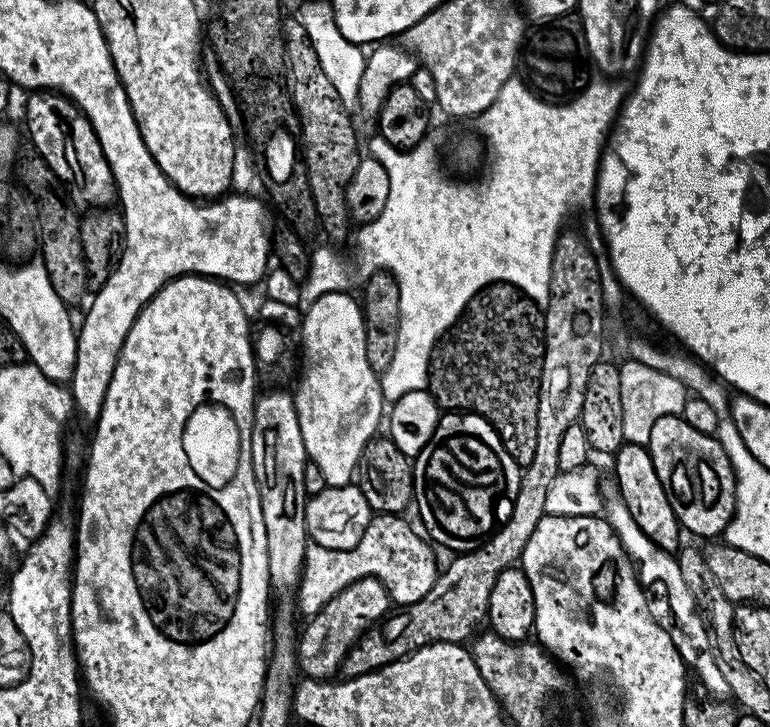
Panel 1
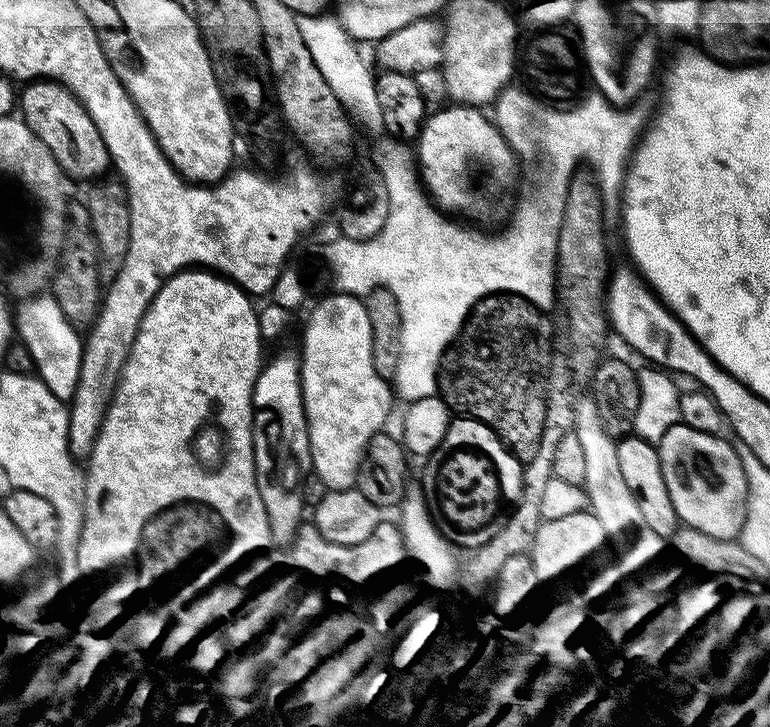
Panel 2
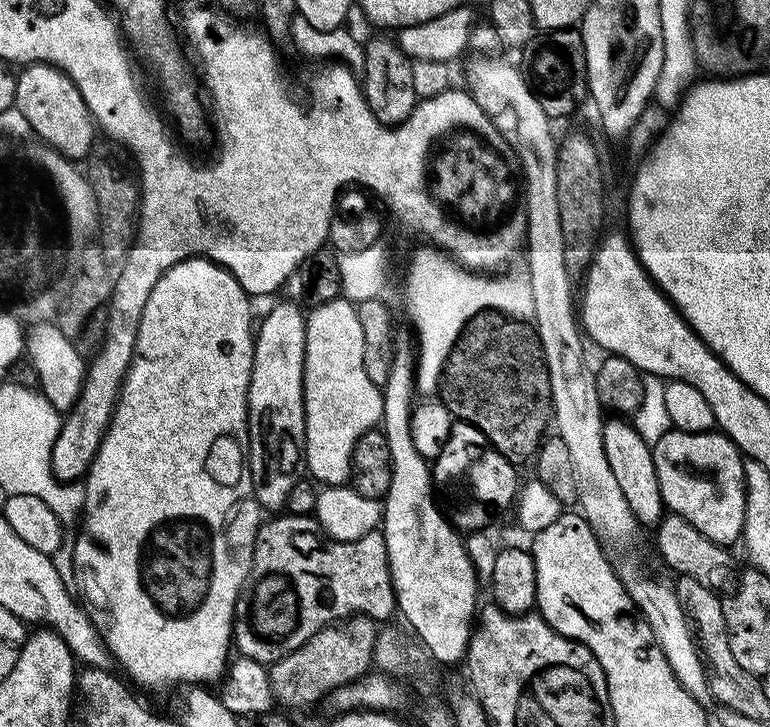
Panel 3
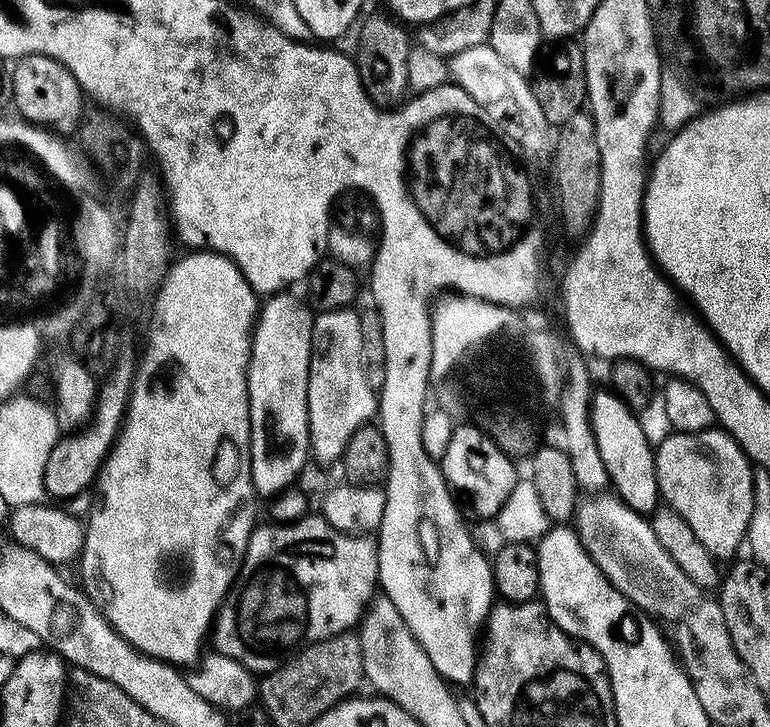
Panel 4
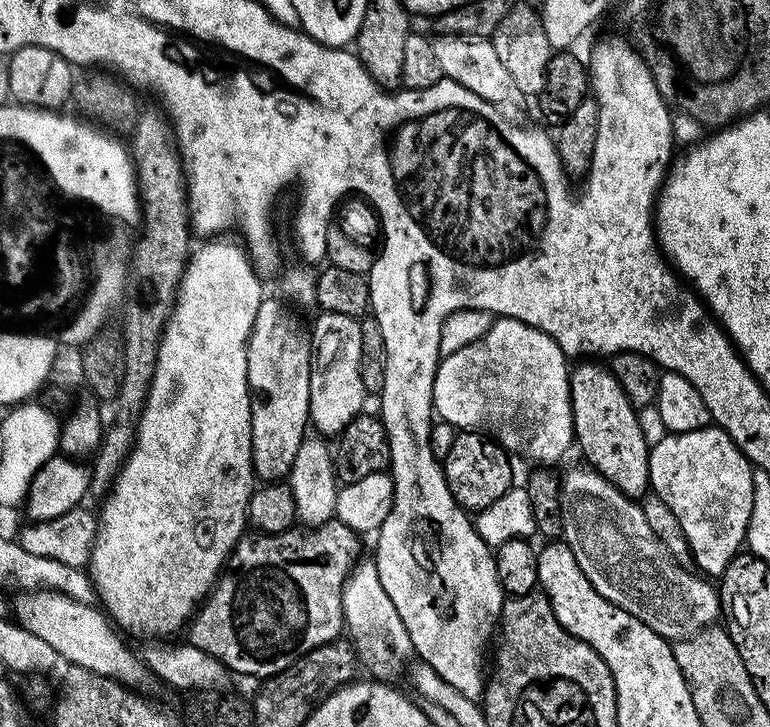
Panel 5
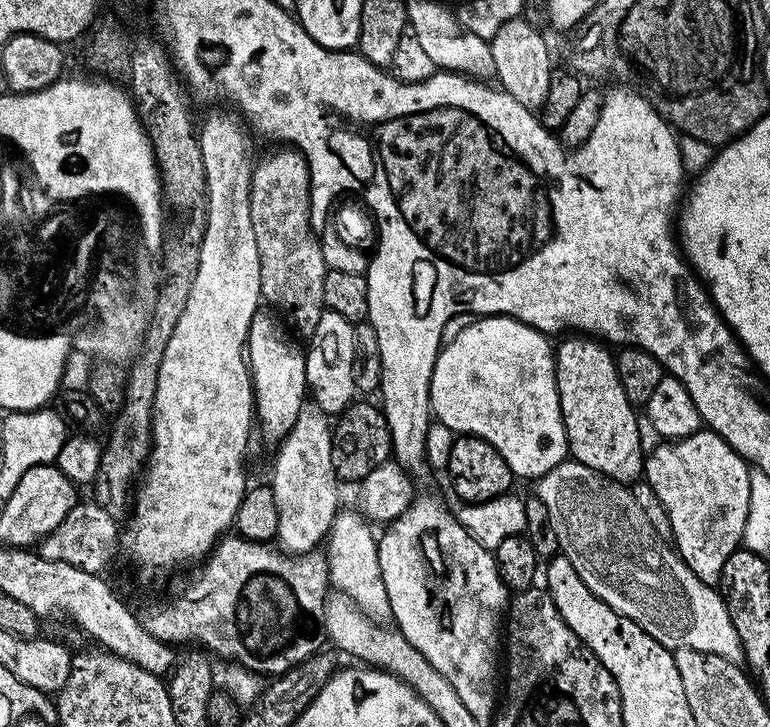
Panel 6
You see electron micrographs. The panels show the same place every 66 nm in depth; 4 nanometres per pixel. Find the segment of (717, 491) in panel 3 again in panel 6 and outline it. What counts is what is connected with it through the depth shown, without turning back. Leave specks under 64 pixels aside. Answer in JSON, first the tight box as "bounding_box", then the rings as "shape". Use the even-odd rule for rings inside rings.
{"bounding_box":[643,430,750,585],"shape":[[[701,430],[690,434],[681,440],[670,440],[660,442],[656,449],[649,451],[644,457],[644,475],[643,479],[654,490],[654,494],[658,494],[658,502],[662,502],[662,506],[666,510],[666,514],[670,518],[670,526],[672,527],[671,539],[676,540],[674,543],[675,551],[682,557],[690,570],[693,570],[696,577],[704,584],[717,585],[720,581],[722,567],[726,564],[726,558],[730,558],[730,554],[734,554],[736,549],[741,547],[744,539],[744,531],[746,530],[746,518],[750,514],[750,464],[749,461],[742,459],[736,451],[726,443],[717,432],[711,430]]]}

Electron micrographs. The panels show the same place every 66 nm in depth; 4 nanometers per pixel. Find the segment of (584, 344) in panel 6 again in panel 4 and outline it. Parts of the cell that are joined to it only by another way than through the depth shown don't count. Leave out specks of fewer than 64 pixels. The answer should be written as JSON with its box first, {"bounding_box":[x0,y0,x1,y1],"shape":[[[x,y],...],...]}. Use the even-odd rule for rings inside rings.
{"bounding_box":[589,390,661,514],"shape":[[[611,390],[593,391],[589,422],[592,424],[594,441],[598,446],[599,457],[606,468],[608,483],[615,495],[630,510],[641,514],[651,514],[661,503],[660,487],[656,477],[656,453],[653,441],[648,441],[644,428],[640,425],[641,417],[631,412]]]}

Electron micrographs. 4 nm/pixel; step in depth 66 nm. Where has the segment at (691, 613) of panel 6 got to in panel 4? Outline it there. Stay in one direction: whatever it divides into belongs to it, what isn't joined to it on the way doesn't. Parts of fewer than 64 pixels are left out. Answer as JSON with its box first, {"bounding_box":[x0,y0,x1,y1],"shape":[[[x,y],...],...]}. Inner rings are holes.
{"bounding_box":[574,494,701,622],"shape":[[[588,494],[577,503],[574,529],[582,546],[616,589],[642,612],[657,621],[679,622],[693,604],[701,599],[701,589],[678,570],[674,558],[662,550],[654,538],[651,523],[641,513],[630,510],[615,494]]]}

